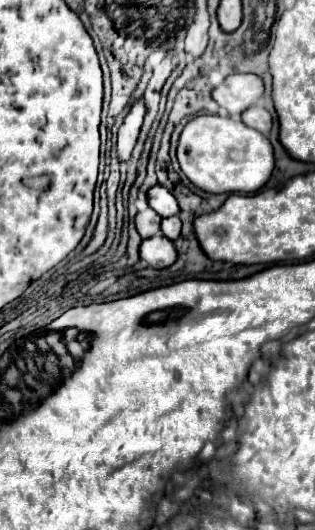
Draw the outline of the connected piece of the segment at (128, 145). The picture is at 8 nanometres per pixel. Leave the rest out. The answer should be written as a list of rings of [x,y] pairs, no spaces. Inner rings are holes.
[[[136,100],[132,104],[132,108],[130,108],[130,112],[126,114],[124,122],[122,122],[122,126],[124,126],[124,162],[130,160],[130,154],[134,150],[134,144],[136,144],[144,114],[146,114],[146,106],[142,104],[142,100]]]

